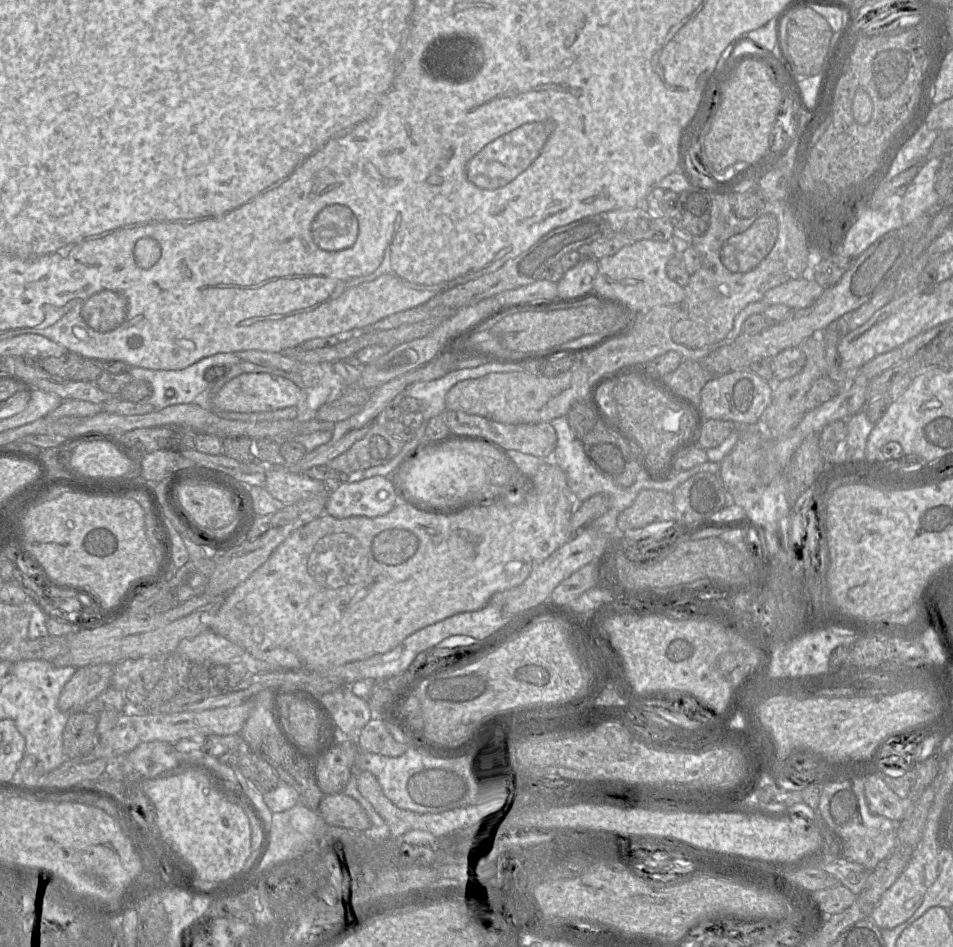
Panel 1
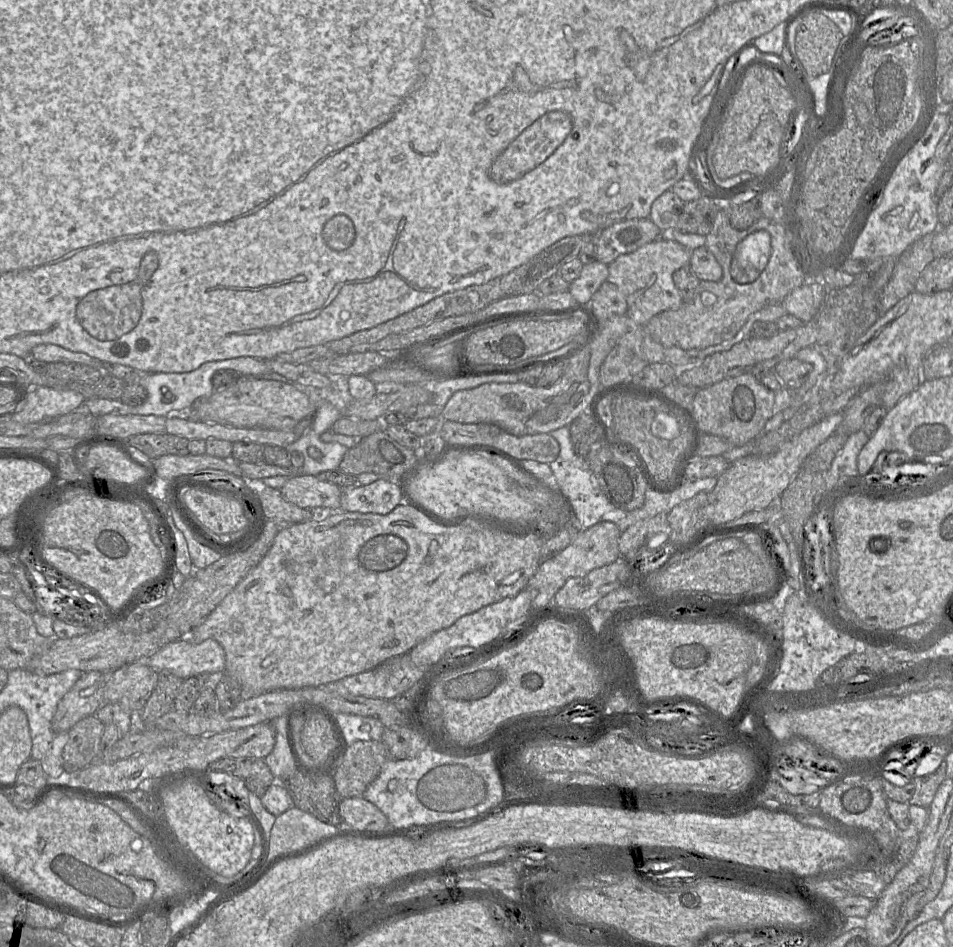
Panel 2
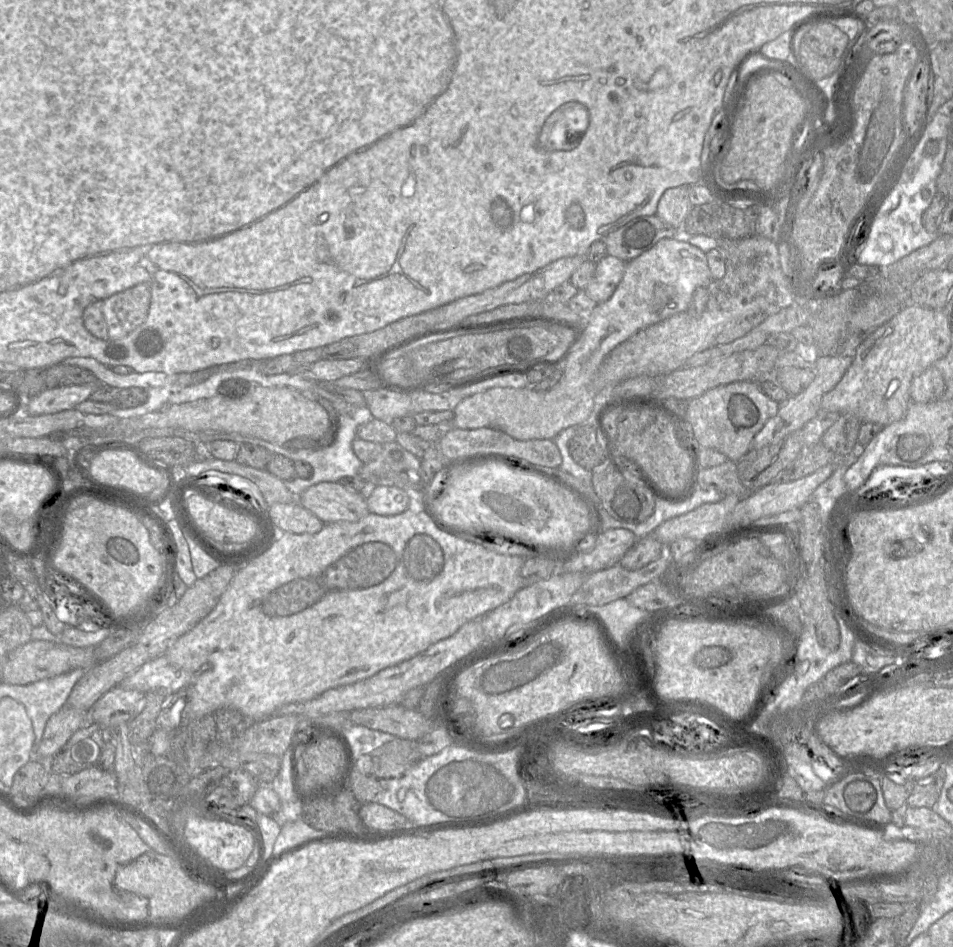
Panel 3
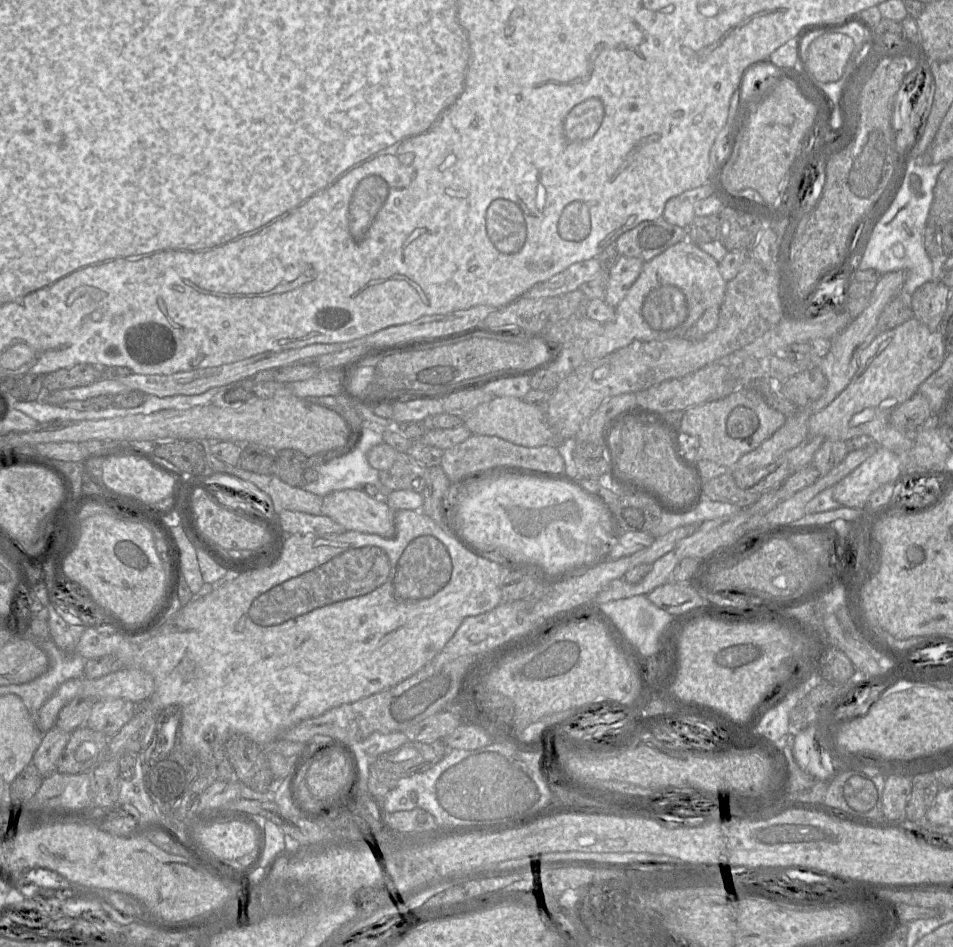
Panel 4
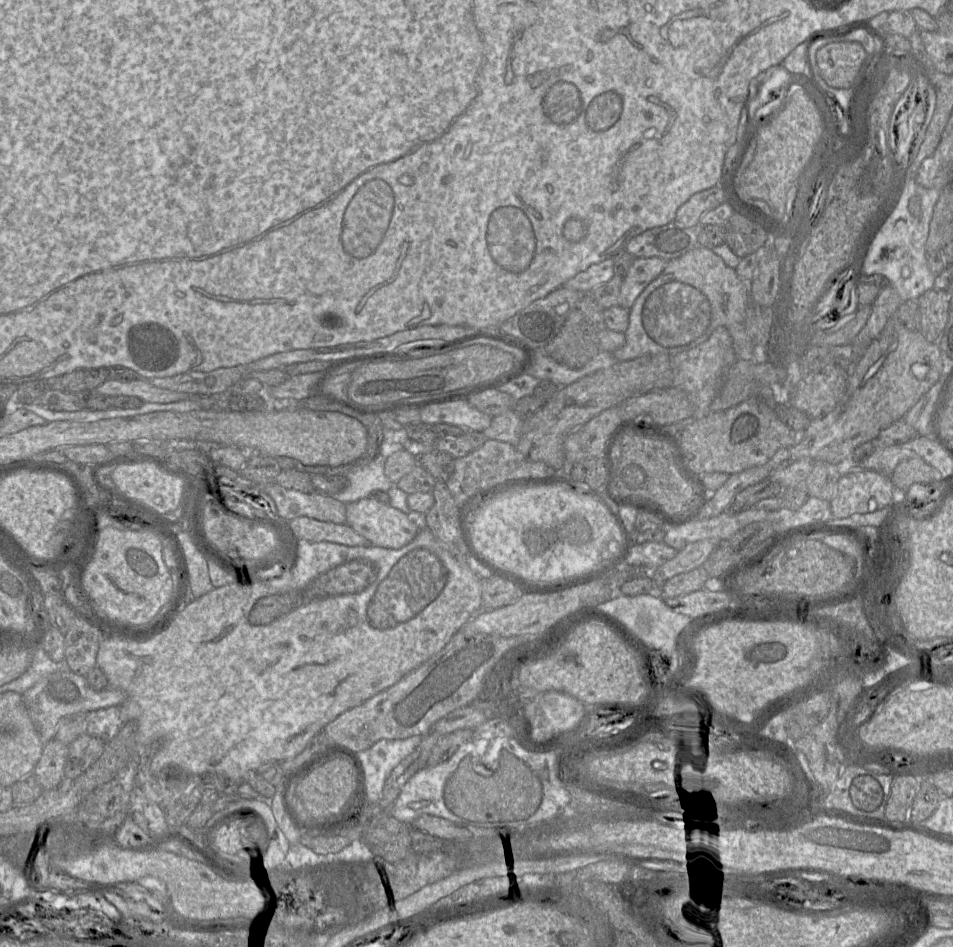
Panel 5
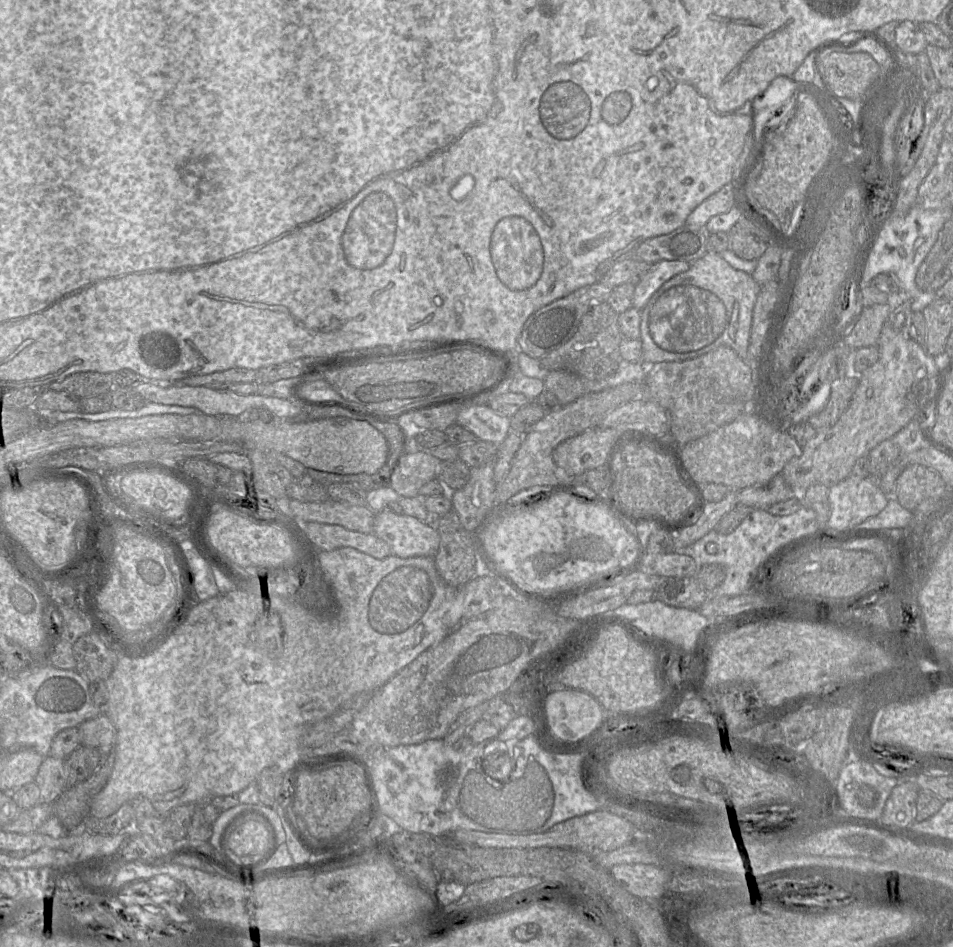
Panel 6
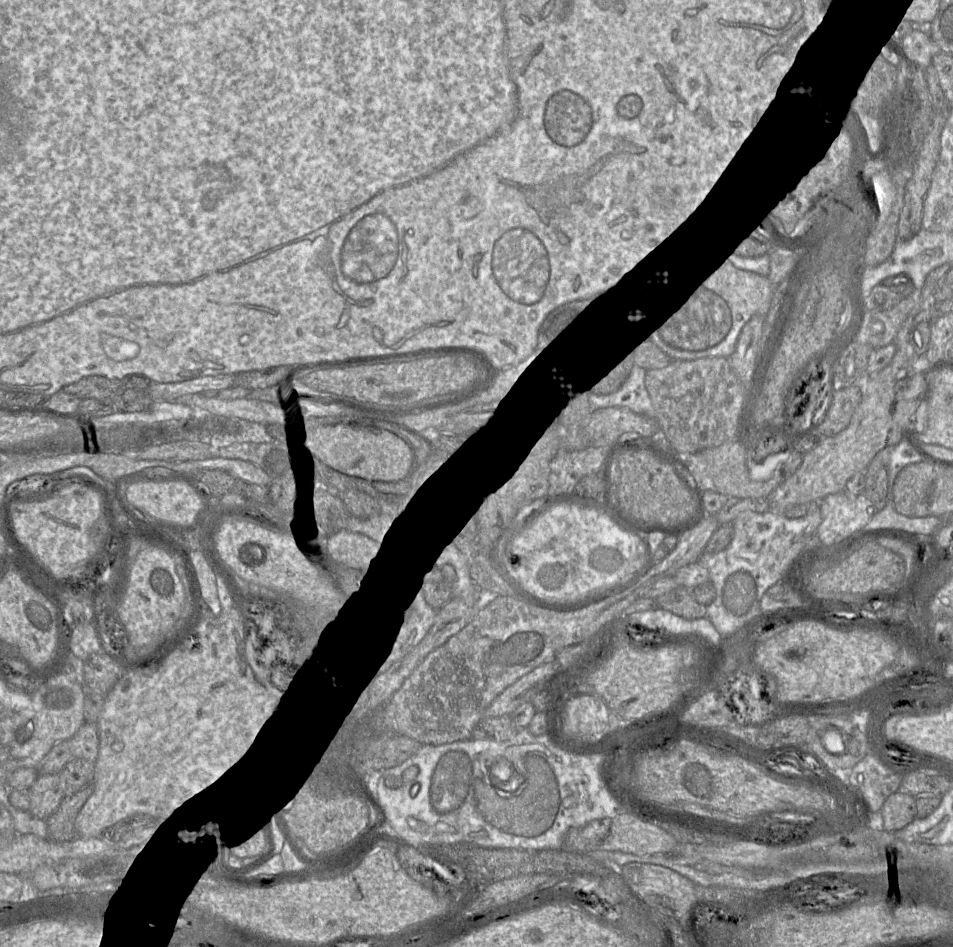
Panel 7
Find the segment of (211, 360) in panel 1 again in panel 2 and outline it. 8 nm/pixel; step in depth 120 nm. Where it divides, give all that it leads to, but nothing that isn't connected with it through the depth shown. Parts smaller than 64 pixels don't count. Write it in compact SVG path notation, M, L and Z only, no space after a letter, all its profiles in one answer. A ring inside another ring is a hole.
M238 357L206 362L191 372L139 374L139 384L146 389L147 399L142 404L132 407L132 414L170 416L179 410L188 409L199 399L206 399L214 394L212 377L217 371L229 369L242 374L261 376L271 372L268 369L267 360L254 357Z

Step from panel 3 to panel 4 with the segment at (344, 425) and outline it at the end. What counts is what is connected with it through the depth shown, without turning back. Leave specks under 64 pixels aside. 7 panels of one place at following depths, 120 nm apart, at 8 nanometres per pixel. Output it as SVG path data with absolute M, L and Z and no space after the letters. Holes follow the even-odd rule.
M363 420L361 437L358 445L351 451L347 451L346 454L329 460L326 463L318 466L307 467L313 468L317 471L318 477L315 482L306 483L302 486L302 489L325 497L326 495L346 489L358 489L366 484L379 485L379 471L372 468L367 460L368 451L383 442L384 429L379 429L371 424L371 422Z

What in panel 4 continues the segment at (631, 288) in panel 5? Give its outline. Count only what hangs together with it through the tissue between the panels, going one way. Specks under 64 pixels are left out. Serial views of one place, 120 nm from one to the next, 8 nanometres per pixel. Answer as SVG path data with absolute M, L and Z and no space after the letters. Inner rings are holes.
M620 255L609 270L609 281L604 301L617 307L641 273L644 262L638 258Z

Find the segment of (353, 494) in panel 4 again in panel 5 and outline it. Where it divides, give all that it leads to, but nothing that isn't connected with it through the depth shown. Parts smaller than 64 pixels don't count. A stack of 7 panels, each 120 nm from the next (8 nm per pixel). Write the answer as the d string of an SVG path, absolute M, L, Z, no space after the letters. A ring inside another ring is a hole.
M363 498L346 504L346 524L365 537L374 546L399 549L410 543L424 524L424 514L411 511L408 514L373 498Z

